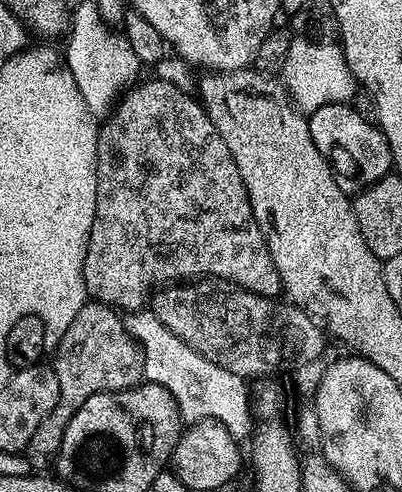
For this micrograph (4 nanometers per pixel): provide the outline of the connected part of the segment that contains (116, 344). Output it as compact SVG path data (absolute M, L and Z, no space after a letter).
M87 303L56 345L59 403L39 425L39 431L35 431L31 437L27 464L33 471L49 471L54 468L67 423L71 423L75 411L79 411L87 399L100 393L119 393L123 389L131 389L134 385L142 384L145 376L141 347L127 333L122 314L108 305Z

